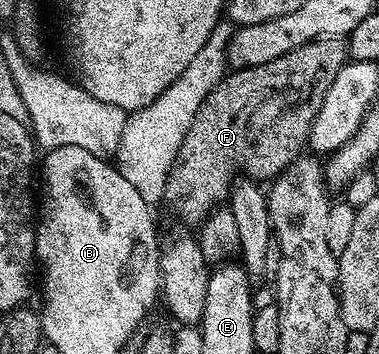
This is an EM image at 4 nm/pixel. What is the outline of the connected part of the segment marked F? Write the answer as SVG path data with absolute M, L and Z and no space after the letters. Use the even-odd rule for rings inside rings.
M335 36L333 38L314 38L308 44L304 44L300 48L296 48L292 52L288 52L284 56L280 56L276 60L268 60L268 64L260 64L259 66L248 66L245 68L235 69L233 72L227 73L221 82L214 85L206 94L203 103L200 104L199 110L194 113L194 118L187 129L186 135L183 138L183 143L180 144L179 154L175 158L174 166L170 173L166 176L166 190L164 202L171 206L188 225L197 227L199 224L205 222L209 217L211 211L221 207L223 203L229 199L231 189L236 182L236 175L234 176L234 162L242 162L242 166L247 170L245 172L251 179L261 180L260 178L267 178L273 180L303 153L304 147L310 140L310 125L314 123L316 112L320 112L324 96L328 92L328 88L332 80L336 78L340 72L340 68L345 66L348 61L348 46L341 37Z

